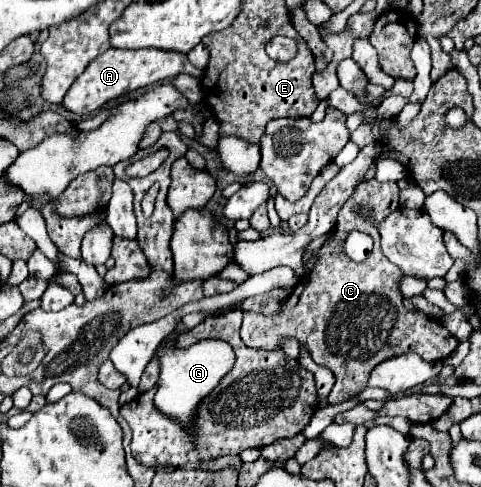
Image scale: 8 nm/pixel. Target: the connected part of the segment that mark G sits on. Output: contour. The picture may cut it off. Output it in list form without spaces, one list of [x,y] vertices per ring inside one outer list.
[[[173,331],[173,335],[169,335],[169,339],[157,349],[159,379],[157,379],[157,393],[155,393],[153,403],[163,415],[177,421],[185,429],[185,427],[193,427],[201,401],[233,369],[235,351],[227,341],[221,341],[221,339],[203,339],[189,347],[179,349],[175,335],[177,333]]]

